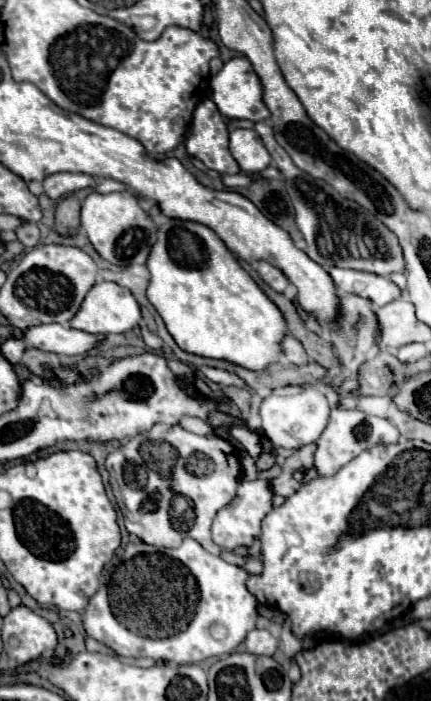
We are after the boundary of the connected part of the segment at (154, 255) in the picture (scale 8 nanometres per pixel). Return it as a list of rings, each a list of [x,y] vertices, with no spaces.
[[[181,219],[163,223],[157,229],[157,243],[151,247],[147,269],[151,273],[147,299],[163,317],[169,333],[183,351],[211,359],[227,359],[253,371],[265,369],[265,365],[279,359],[281,339],[285,335],[285,319],[281,319],[281,311],[265,299],[265,293],[209,227]]]

